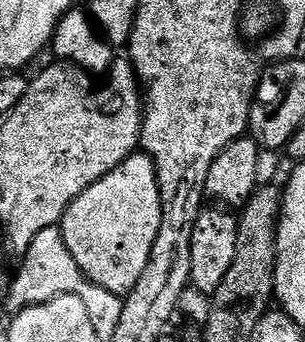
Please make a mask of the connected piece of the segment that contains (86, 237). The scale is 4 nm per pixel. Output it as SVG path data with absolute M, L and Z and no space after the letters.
M143 152L131 154L102 180L90 184L66 208L58 225L74 264L95 286L106 292L127 296L138 284L150 260L158 228L162 224L162 204L156 165Z

